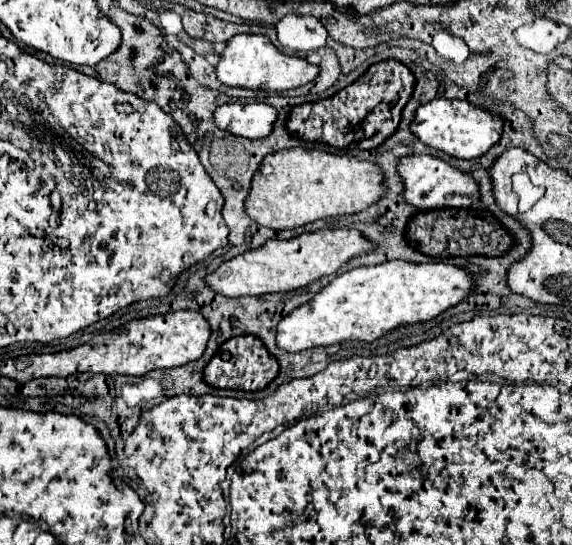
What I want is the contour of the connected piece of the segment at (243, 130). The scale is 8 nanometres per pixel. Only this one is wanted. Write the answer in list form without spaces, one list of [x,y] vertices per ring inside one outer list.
[[[223,104],[215,110],[215,124],[233,136],[263,138],[271,132],[277,110],[267,104]]]

